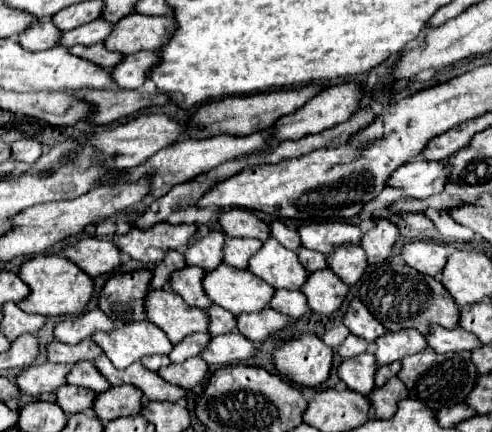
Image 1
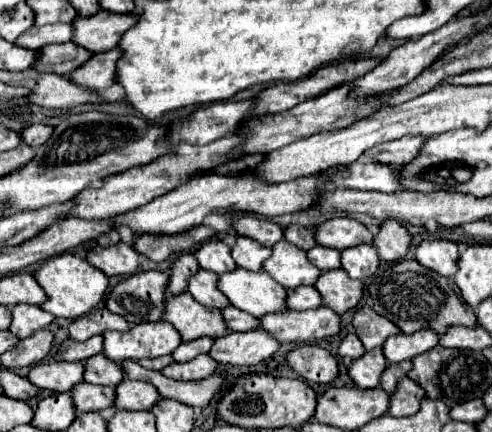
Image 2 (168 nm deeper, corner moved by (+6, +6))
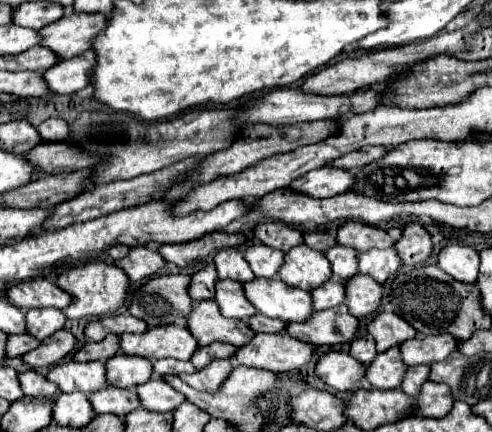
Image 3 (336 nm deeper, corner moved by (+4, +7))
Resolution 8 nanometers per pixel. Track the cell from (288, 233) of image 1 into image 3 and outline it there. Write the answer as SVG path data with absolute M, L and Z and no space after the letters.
M312 231L312 233L304 233L304 243L316 251L326 251L330 247L336 245L334 235L330 235L328 231Z

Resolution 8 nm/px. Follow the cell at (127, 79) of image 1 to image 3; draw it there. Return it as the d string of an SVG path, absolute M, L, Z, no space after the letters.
M86 51L72 59L60 59L44 73L46 85L50 85L50 93L68 95L84 89L90 83L90 69L94 67L94 53Z

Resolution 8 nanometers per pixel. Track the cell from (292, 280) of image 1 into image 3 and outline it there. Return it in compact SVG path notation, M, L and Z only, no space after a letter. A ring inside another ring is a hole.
M298 245L286 253L286 261L280 269L280 279L292 287L312 291L324 285L332 277L330 261L324 253L310 249L308 245ZM302 285L310 285L302 287Z

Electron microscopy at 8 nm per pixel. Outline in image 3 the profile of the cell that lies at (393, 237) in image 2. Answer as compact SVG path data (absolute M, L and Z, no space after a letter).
M410 221L404 227L404 235L394 245L394 249L398 251L398 255L406 267L418 267L432 255L432 249L434 249L432 235L426 231L426 227L422 223Z

